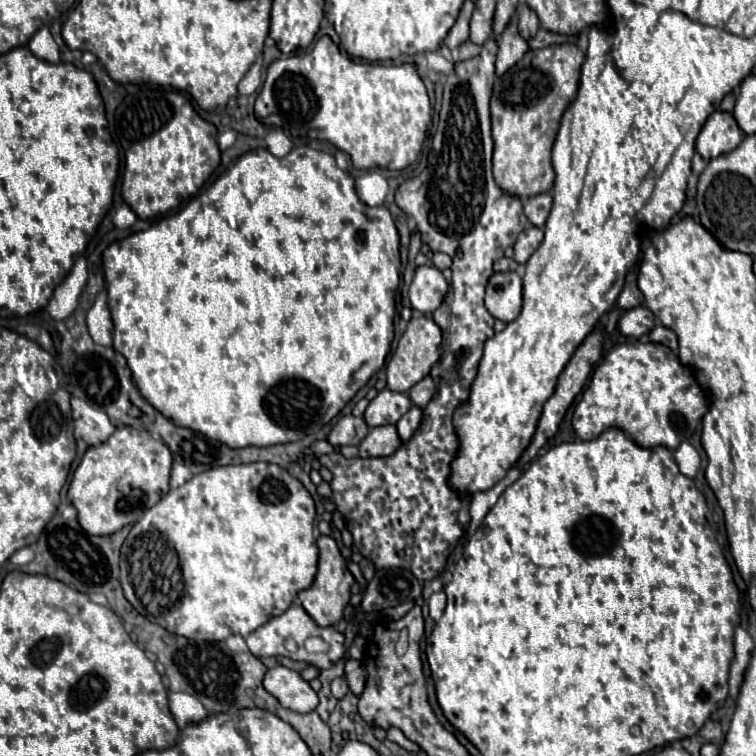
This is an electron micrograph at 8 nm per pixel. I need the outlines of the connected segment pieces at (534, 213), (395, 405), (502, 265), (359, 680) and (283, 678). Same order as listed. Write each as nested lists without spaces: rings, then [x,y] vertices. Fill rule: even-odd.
[[[540,193],[540,195],[534,195],[534,197],[528,197],[524,201],[524,213],[528,217],[528,221],[536,227],[544,227],[544,221],[550,213],[550,207],[552,207],[552,195],[550,193]]]
[[[382,389],[366,407],[364,419],[372,429],[382,425],[394,425],[410,407],[412,407],[412,401],[408,395]]]
[[[500,257],[498,261],[495,261],[493,264],[493,270],[496,271],[496,273],[504,273],[504,271],[514,271],[518,267],[518,263],[514,261],[514,259],[510,257]]]
[[[346,661],[346,677],[348,677],[348,685],[350,685],[350,691],[360,697],[362,695],[362,689],[364,689],[364,683],[366,683],[366,669],[360,661]]]
[[[282,665],[268,669],[264,689],[272,693],[280,705],[296,713],[310,713],[318,705],[318,695],[312,691],[312,687],[296,671]]]

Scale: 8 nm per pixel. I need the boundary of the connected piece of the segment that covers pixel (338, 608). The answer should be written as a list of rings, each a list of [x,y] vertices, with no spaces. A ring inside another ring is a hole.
[[[318,537],[318,549],[320,549],[320,559],[318,559],[318,573],[316,573],[316,579],[312,583],[310,589],[304,589],[300,591],[298,599],[302,603],[302,607],[306,609],[306,613],[314,619],[314,623],[318,627],[332,627],[336,625],[340,619],[342,619],[342,613],[344,613],[344,607],[348,605],[350,601],[350,587],[354,583],[354,577],[352,573],[348,571],[346,567],[346,561],[344,557],[340,555],[340,549],[336,547],[334,539],[332,537]]]

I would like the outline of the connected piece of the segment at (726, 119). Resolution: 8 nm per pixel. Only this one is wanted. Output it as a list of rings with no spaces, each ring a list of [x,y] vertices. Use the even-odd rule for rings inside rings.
[[[716,111],[712,113],[712,117],[708,117],[704,129],[700,131],[696,139],[696,151],[702,155],[704,161],[710,161],[736,149],[740,141],[742,141],[742,133],[734,117],[730,113]]]

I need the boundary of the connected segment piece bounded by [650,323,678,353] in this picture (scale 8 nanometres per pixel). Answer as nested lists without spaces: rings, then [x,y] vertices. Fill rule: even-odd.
[[[660,323],[652,329],[652,333],[650,333],[650,341],[654,341],[654,343],[662,343],[662,345],[668,345],[674,353],[678,351],[676,335],[674,335],[668,327],[664,327],[664,325],[660,325]]]

